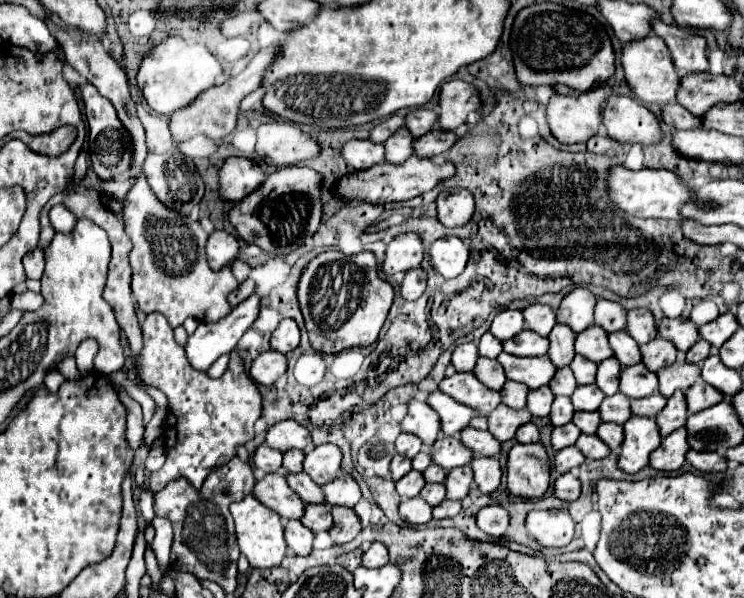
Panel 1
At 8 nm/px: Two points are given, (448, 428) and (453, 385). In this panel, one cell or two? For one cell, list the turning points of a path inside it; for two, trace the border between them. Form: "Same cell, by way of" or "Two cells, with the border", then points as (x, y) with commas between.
Two cells, with the border (438, 389), (447, 394), (448, 397), (460, 402), (460, 405), (473, 409), (478, 415)

